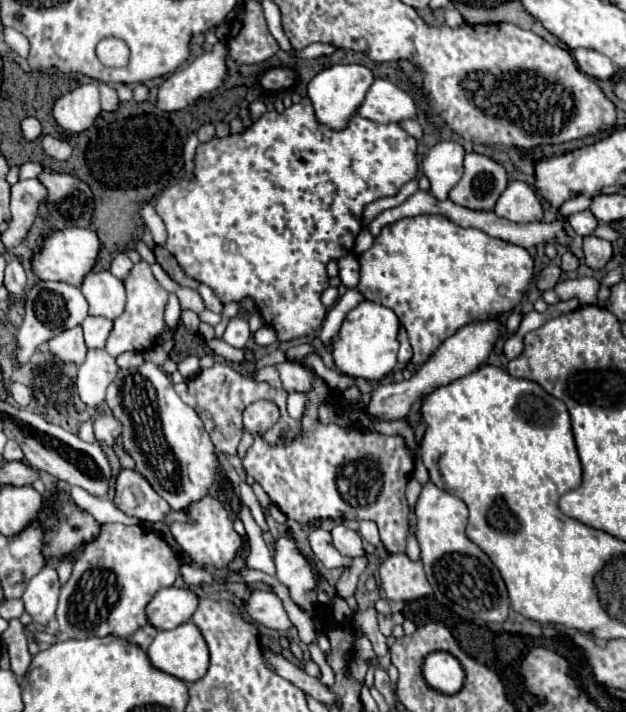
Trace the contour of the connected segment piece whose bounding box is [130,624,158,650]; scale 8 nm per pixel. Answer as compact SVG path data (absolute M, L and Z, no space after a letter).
M148 624L148 626L144 626L144 628L140 628L140 630L138 630L138 632L136 632L136 634L134 634L134 636L130 638L130 640L132 640L134 644L138 644L138 646L142 646L142 648L146 650L146 648L150 646L150 642L154 640L154 636L156 636L156 632L158 632L158 630L156 630L154 626L150 626L150 624Z

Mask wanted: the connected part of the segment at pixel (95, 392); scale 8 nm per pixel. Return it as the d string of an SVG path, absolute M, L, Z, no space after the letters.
M88 350L88 356L84 364L78 370L76 386L78 394L84 404L98 408L104 402L106 388L114 380L114 374L118 374L116 358L106 354L106 350Z

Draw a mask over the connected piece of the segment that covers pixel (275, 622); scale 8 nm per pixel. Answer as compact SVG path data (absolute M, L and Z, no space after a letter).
M254 590L252 596L244 602L244 606L246 606L246 612L252 616L252 620L256 620L266 628L272 628L278 632L286 632L292 628L292 622L282 606L282 600L274 592Z

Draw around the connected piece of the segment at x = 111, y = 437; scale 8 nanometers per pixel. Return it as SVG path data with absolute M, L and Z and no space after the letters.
M106 414L94 422L94 434L96 434L98 442L112 446L114 440L122 434L122 424L112 414Z

